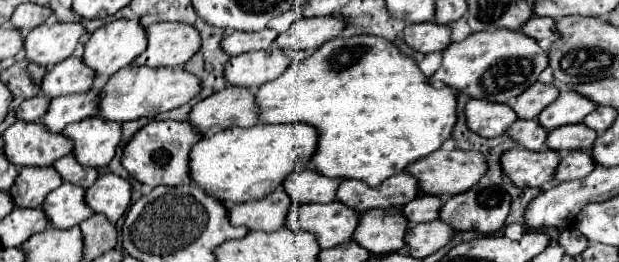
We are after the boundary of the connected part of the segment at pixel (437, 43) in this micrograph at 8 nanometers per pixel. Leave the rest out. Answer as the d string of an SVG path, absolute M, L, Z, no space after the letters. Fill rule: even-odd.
M409 23L403 29L403 41L419 53L443 51L451 43L451 29L437 23Z

